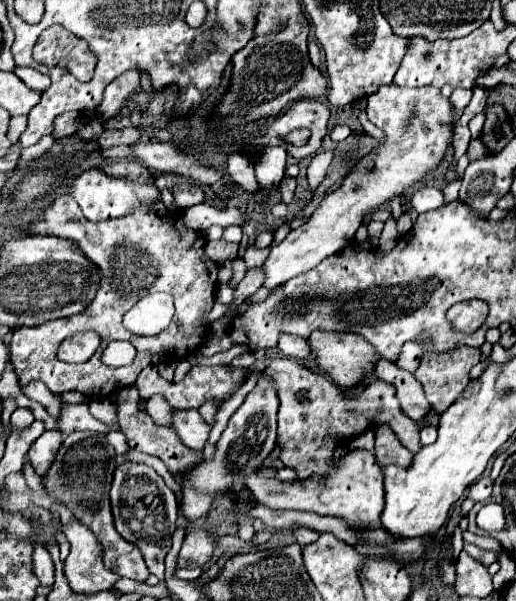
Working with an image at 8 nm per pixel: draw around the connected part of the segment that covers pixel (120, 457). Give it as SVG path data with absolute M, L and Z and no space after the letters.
M110 431L106 434L106 440L116 451L116 462L122 464L127 462L125 454L129 450L124 434L121 431Z

